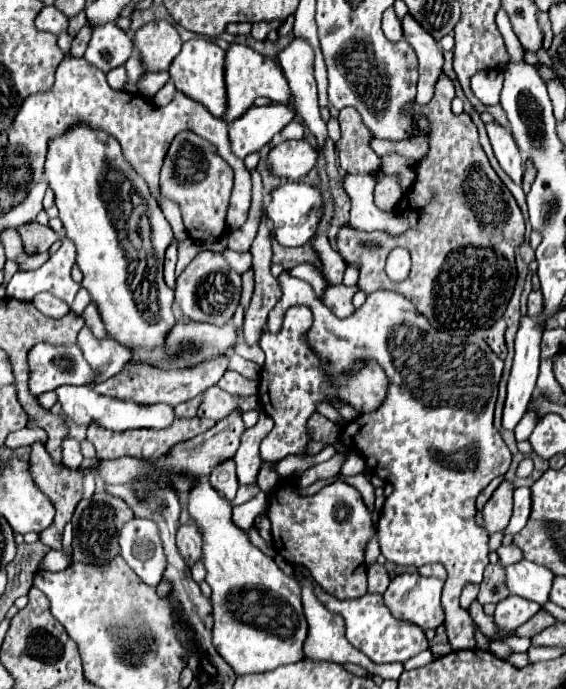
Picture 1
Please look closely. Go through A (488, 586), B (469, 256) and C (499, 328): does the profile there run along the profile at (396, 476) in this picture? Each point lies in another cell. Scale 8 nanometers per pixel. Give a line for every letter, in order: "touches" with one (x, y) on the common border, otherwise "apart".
A: touches (483, 572)
B: touches (423, 315)
C: touches (490, 347)

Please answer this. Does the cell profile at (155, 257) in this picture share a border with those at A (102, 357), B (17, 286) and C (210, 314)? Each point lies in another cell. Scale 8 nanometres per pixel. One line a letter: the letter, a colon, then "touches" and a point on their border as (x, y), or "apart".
A: touches (122, 345)
B: touches (73, 245)
C: touches (174, 298)

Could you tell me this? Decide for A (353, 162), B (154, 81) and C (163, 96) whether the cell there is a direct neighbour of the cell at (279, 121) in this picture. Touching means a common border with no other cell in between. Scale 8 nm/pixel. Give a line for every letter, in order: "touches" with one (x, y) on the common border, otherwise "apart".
A: apart
B: apart
C: apart

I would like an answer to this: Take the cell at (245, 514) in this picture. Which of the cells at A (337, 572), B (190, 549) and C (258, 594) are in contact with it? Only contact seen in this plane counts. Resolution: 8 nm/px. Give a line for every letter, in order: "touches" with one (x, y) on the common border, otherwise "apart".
A: touches (268, 501)
B: apart
C: touches (236, 523)

